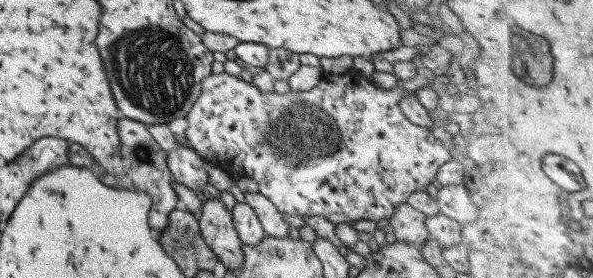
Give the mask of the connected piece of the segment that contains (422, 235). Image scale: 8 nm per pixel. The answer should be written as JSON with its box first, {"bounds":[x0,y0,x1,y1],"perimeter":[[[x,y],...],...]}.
{"bounds":[389,203,430,247],"perimeter":[[[405,203],[395,207],[394,213],[389,217],[389,225],[397,241],[420,247],[430,238],[425,226],[426,218],[420,210]]]}

